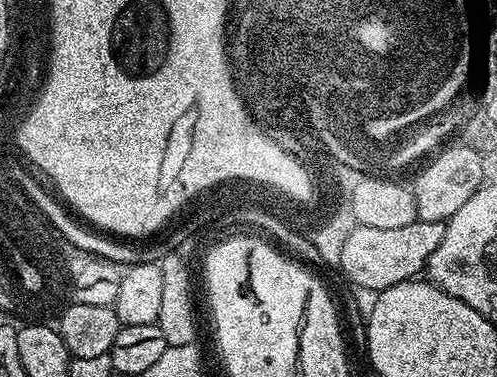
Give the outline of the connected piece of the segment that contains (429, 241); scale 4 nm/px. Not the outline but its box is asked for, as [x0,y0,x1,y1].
[339,219,444,290]

